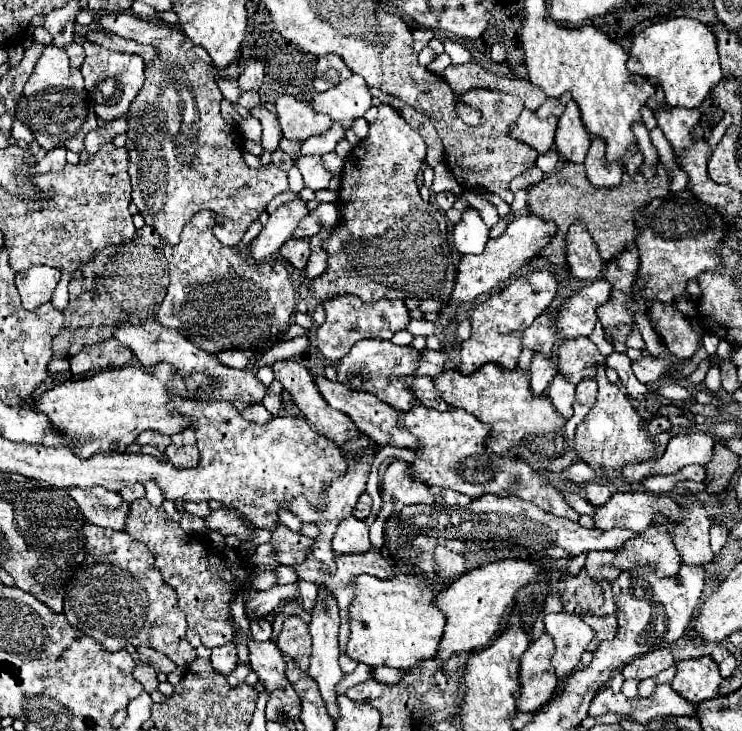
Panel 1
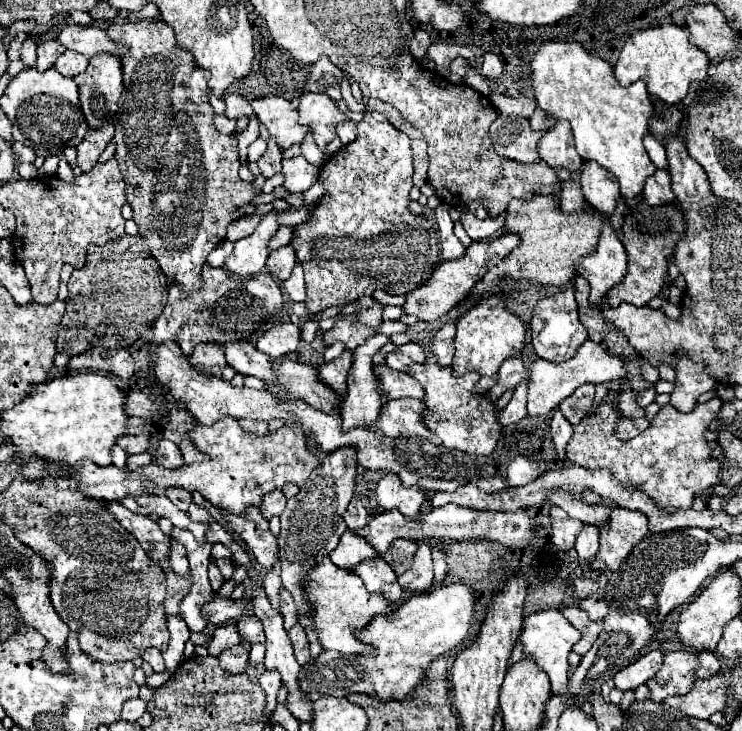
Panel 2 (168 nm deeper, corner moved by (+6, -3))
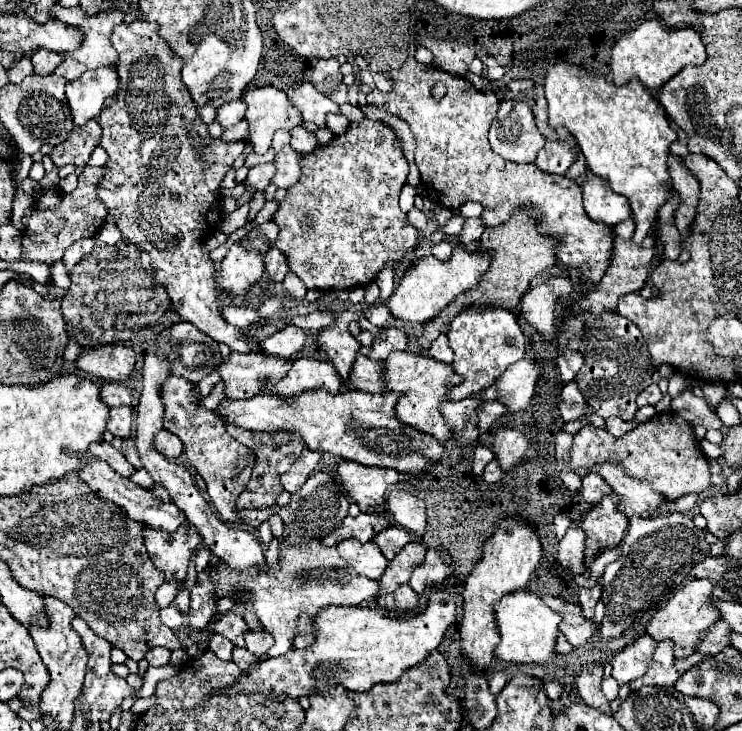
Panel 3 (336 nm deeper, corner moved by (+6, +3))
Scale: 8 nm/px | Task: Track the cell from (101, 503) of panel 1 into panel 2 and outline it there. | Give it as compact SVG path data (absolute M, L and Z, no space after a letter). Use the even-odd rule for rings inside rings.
M110 502L108 506L102 504L102 508L108 508L108 512L140 542L140 544L150 544L150 542L158 542L158 540L166 540L170 542L170 536L162 534L162 530L158 528L158 524L154 520L150 520L144 514L136 514L126 510L120 502Z

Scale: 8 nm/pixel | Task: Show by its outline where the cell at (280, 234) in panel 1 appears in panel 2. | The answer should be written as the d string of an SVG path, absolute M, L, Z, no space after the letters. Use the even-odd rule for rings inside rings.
M270 210L250 236L246 236L234 244L232 256L226 258L226 268L230 272L234 272L236 276L250 276L250 274L258 274L266 268L266 258L270 254L268 242L280 226L278 224L280 214L282 212L278 212L278 210Z

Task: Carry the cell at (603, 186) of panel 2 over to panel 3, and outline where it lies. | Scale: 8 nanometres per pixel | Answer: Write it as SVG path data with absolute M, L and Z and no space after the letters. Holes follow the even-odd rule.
M588 176L582 186L582 192L584 192L584 210L590 220L616 226L618 222L632 218L628 200L620 194L614 194L602 178Z

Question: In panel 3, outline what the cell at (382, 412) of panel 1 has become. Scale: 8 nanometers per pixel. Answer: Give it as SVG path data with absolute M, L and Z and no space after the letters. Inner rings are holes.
M230 352L228 358L222 358L218 370L224 382L224 396L240 400L260 394L260 386L266 382L278 382L290 370L290 360L260 352Z

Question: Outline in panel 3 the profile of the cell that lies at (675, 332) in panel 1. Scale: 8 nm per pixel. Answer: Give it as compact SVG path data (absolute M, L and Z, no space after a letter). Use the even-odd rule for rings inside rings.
M690 390L682 392L678 398L672 400L672 410L678 416L684 416L686 420L690 420L692 426L704 426L704 428L716 428L716 430L724 426L722 420L714 412L710 412L708 404L702 398L696 398Z

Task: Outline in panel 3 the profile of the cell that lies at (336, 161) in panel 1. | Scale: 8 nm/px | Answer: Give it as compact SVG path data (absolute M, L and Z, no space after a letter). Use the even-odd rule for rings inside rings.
M310 82L298 86L290 98L292 106L296 106L302 114L304 120L314 122L316 126L324 126L326 124L326 114L339 114L340 109L334 104L328 96L324 96L322 92L318 92Z

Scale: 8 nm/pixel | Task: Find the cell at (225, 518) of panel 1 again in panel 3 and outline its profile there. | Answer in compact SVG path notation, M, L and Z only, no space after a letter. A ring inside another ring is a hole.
M96 442L94 446L90 446L90 454L96 456L98 460L104 460L114 472L118 472L120 476L130 476L134 472L134 468L126 462L126 458L108 442Z

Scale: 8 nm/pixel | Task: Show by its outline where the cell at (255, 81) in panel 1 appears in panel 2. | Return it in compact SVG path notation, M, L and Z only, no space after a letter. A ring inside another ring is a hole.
M226 94L224 96L226 102L226 116L228 118L242 118L242 116L252 116L252 106L250 102L242 96L242 94Z

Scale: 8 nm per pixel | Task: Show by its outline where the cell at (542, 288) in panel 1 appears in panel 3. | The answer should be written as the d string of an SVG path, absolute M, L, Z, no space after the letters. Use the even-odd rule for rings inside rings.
M472 306L462 310L446 332L448 344L454 350L454 372L464 380L458 388L452 388L446 400L458 402L474 392L480 392L496 382L496 378L514 362L524 358L524 334L518 340L518 322L510 310L504 308L480 308Z

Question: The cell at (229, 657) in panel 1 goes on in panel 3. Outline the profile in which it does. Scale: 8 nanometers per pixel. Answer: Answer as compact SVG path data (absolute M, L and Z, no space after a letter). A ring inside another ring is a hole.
M222 614L216 624L214 624L214 632L226 636L234 646L246 646L246 640L244 640L244 632L248 630L246 622L242 616L236 616L236 614Z

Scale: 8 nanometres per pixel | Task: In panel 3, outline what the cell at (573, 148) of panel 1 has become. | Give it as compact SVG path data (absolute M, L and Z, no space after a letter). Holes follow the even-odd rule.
M546 142L544 148L538 152L536 166L550 174L566 174L576 154L578 150L572 148L568 142Z

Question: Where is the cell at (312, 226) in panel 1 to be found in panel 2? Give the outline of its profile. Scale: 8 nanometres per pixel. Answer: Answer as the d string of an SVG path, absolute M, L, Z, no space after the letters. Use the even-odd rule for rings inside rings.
M280 226L278 232L274 234L274 238L270 240L270 250L276 250L276 248L282 248L282 246L288 246L290 240L294 236L294 228L292 226Z

